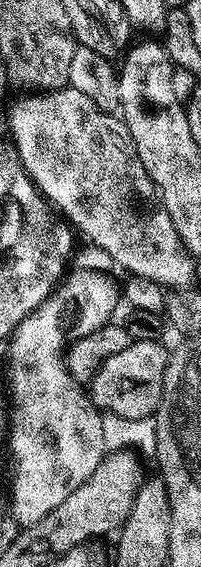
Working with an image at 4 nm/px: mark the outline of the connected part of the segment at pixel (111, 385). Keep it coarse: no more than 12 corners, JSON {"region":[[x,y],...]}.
{"region":[[132,340],[90,382],[105,413],[138,421],[162,402],[169,349]]}

